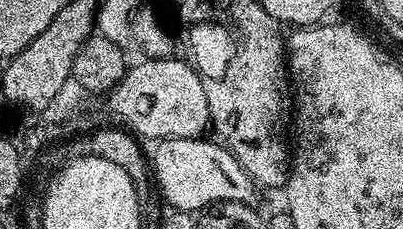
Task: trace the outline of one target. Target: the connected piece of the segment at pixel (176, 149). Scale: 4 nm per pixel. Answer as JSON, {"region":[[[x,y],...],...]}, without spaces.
{"region":[[[165,138],[155,143],[156,155],[153,158],[151,155],[150,162],[154,167],[154,182],[160,185],[167,205],[200,212],[221,201],[223,194],[220,193],[228,186],[224,158],[219,148],[208,141],[204,138]]]}

